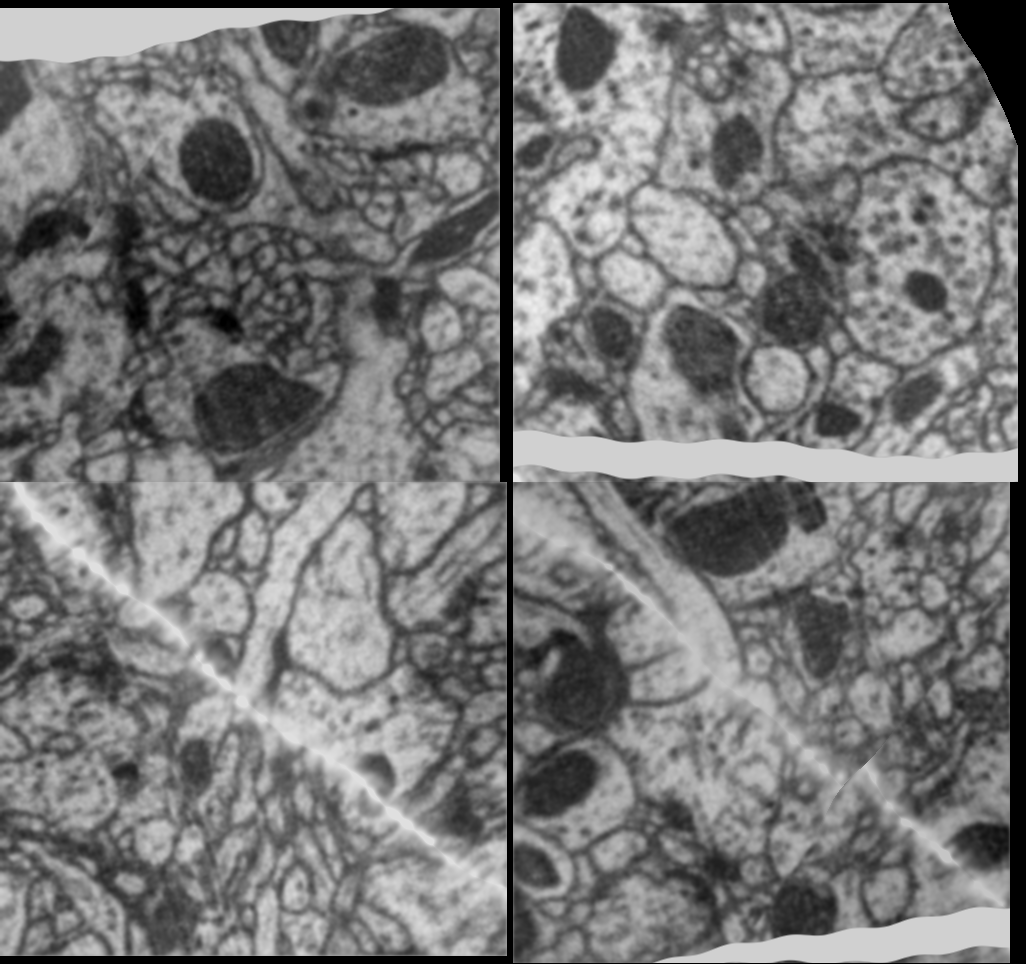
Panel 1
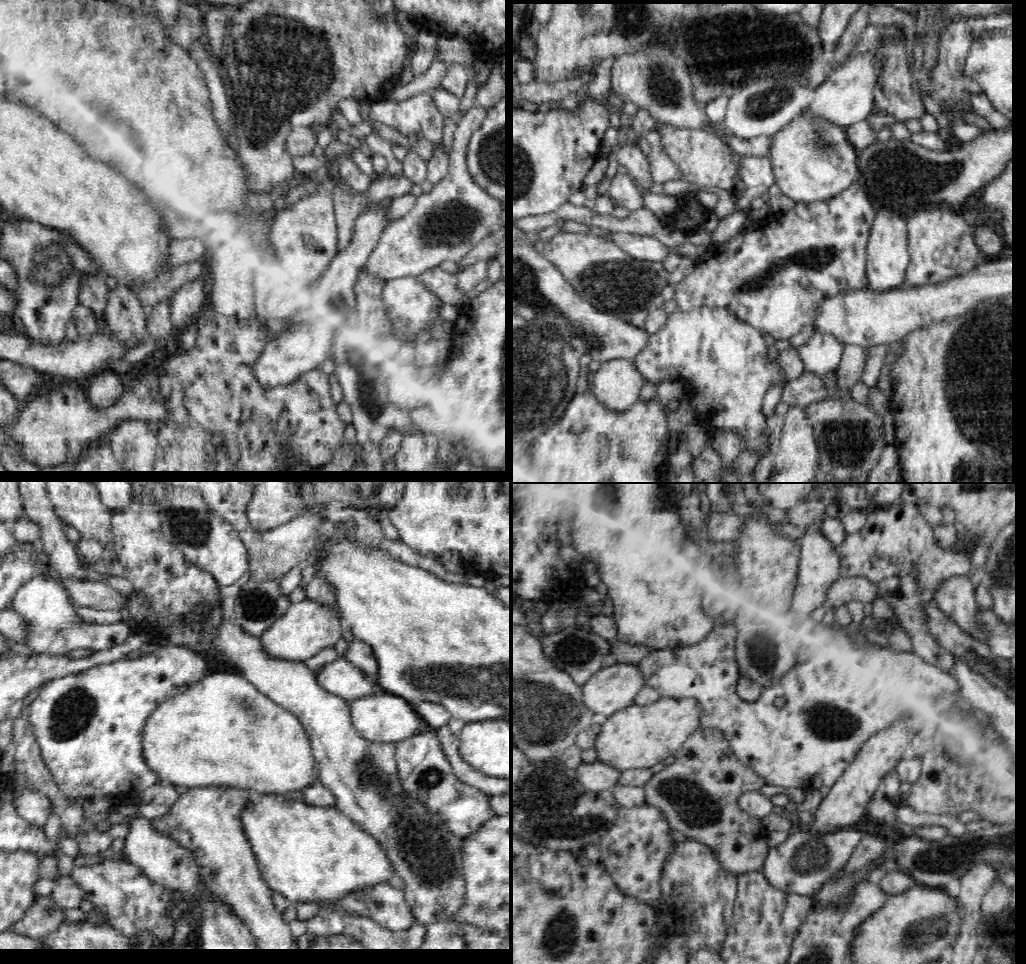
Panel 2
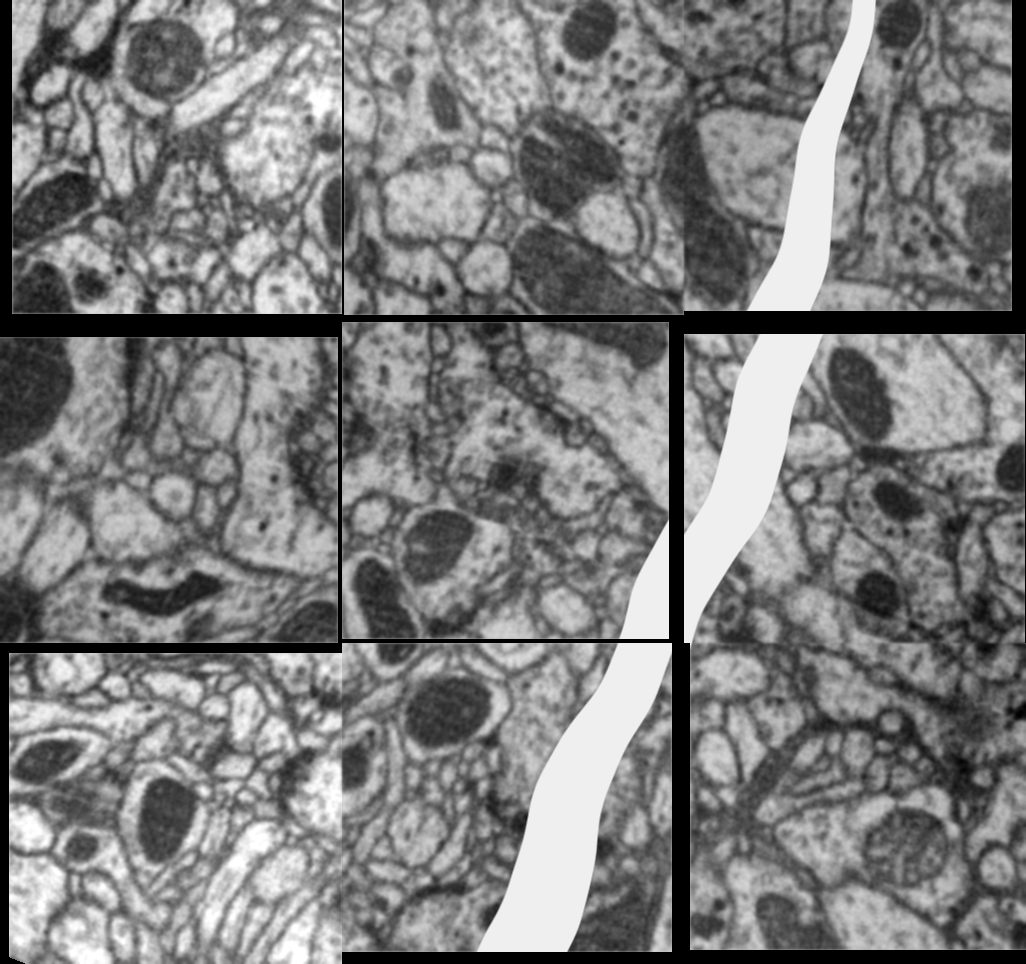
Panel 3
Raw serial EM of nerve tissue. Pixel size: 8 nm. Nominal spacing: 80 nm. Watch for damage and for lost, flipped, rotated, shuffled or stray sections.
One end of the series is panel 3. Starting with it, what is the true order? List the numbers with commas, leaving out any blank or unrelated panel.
3, 2, 1

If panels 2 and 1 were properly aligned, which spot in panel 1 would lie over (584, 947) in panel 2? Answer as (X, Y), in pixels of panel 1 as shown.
(931, 219)

